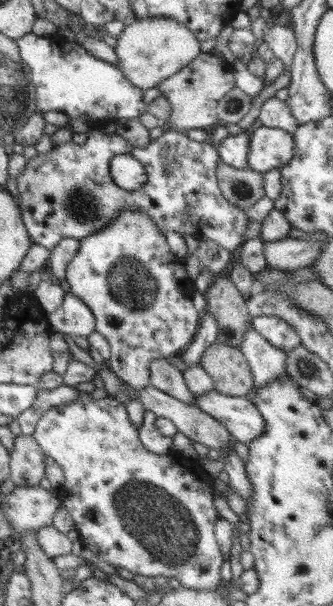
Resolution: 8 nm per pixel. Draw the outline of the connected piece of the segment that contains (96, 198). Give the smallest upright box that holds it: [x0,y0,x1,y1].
[16,123,248,254]

